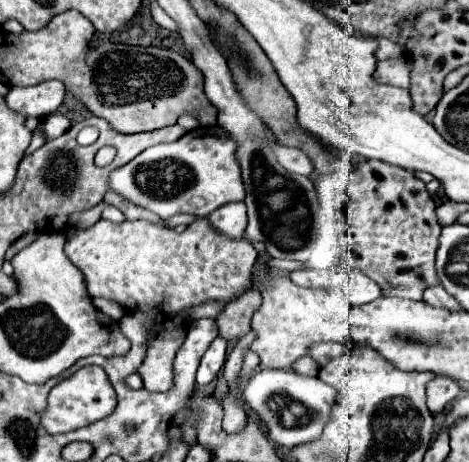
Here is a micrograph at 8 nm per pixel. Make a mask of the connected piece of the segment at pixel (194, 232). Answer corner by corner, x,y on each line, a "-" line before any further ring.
206,218
194,220
184,232
176,232
172,228
146,220
126,220
120,224
110,220
98,220
92,228
76,230
70,240
66,240
64,252
70,262
84,274
86,290
92,298
100,296
124,306
126,312
142,312
148,316
146,358
136,370
144,382
144,390
148,392
166,392
172,388
172,360
176,356
176,350
186,340
188,328
192,324
192,320
186,318
186,312
208,300
230,302
238,298
252,284
252,266
258,256
248,240
232,240
218,234

